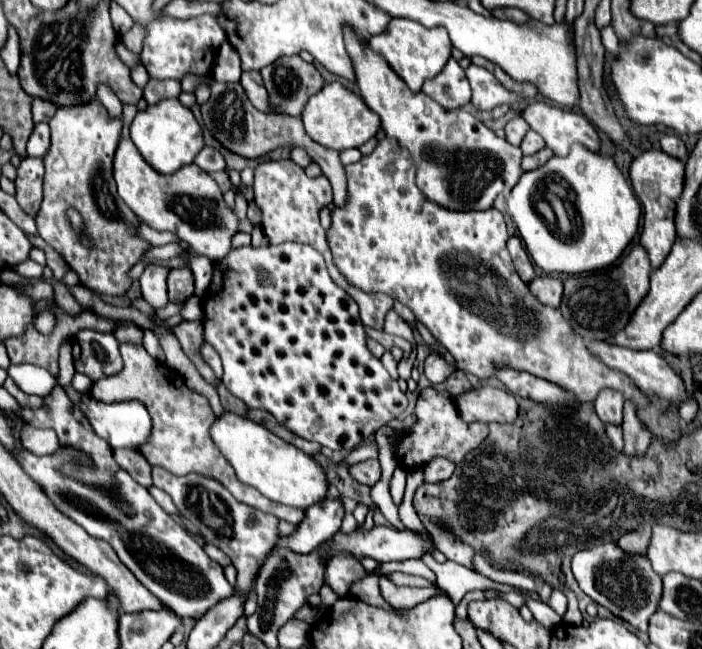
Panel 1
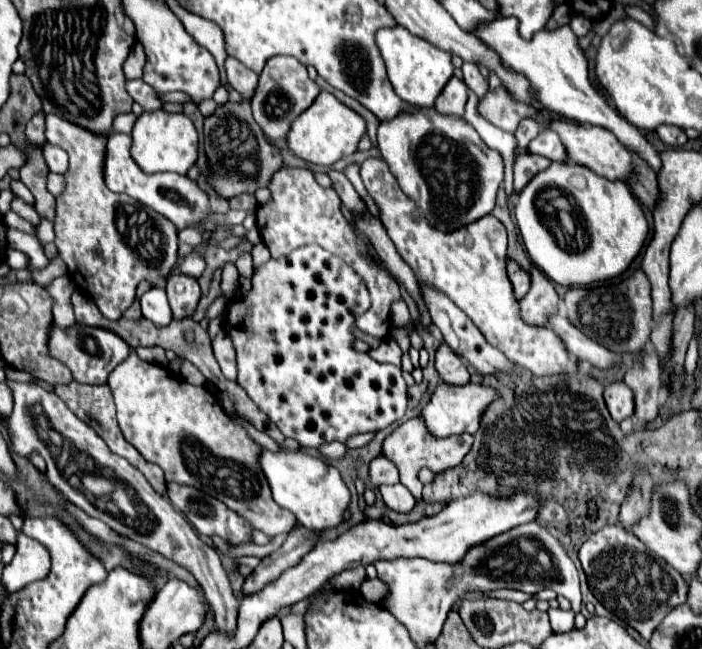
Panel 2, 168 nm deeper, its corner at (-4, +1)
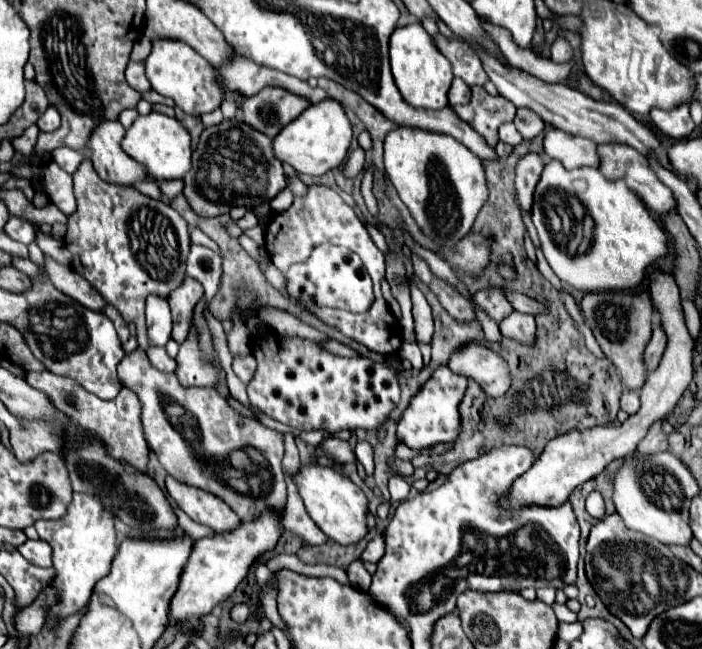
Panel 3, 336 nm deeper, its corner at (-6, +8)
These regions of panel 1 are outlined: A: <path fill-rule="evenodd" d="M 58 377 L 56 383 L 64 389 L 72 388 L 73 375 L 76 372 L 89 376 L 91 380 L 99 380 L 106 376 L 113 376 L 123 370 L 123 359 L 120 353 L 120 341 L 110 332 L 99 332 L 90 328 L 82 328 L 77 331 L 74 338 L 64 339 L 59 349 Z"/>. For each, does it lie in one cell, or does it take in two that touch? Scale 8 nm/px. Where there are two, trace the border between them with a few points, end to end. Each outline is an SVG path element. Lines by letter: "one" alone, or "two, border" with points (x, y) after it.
A: two, border (70, 340), (71, 355), (76, 371)

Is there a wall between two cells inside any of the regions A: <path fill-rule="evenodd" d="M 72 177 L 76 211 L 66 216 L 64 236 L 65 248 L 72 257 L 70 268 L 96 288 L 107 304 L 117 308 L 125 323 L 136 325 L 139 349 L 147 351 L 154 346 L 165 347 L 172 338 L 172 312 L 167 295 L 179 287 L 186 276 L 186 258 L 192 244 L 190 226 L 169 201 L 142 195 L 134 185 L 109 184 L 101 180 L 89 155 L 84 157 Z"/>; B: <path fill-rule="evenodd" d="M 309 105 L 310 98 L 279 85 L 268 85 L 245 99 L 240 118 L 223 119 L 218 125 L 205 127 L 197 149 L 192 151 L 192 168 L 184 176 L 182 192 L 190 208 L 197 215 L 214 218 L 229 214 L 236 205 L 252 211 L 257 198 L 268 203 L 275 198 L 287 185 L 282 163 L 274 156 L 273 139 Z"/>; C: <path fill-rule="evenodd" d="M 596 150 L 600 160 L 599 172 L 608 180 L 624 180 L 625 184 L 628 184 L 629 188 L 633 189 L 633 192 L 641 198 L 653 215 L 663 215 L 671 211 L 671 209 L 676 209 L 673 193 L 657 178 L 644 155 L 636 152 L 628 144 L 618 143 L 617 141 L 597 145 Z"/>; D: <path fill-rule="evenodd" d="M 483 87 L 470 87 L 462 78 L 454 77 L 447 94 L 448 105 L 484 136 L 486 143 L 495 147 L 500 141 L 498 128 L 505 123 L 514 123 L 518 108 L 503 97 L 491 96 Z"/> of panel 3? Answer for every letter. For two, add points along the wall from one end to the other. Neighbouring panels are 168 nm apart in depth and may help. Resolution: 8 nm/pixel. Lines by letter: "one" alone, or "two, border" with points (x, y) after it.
A: two, border (166, 297), (150, 292), (144, 301), (145, 332), (150, 346)
B: two, border (240, 117), (250, 126), (262, 131), (272, 139)
C: one
D: two, border (472, 87), (470, 99), (466, 103), (457, 104), (452, 107)

